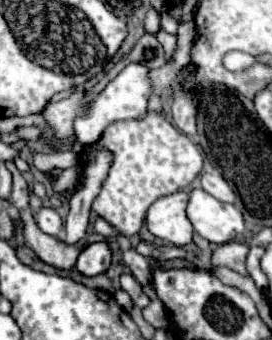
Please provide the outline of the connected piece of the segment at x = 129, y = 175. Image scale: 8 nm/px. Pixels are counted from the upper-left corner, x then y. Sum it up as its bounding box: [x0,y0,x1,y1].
[87,112,203,238]

